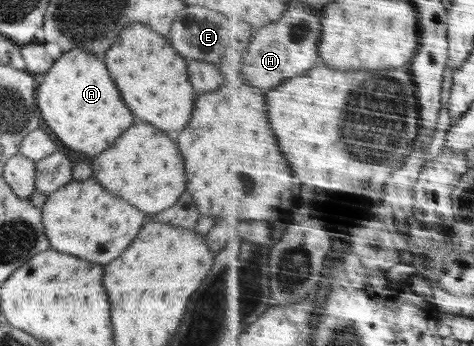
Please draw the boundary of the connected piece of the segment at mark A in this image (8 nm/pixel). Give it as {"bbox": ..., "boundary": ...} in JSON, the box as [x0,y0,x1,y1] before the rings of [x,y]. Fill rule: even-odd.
{"bbox":[36,48,134,159],"boundary":[[[81,48],[64,52],[43,76],[42,84],[37,86],[36,105],[50,132],[58,137],[61,149],[82,152],[92,159],[132,126],[134,116],[124,106],[104,62],[91,52]]]}

